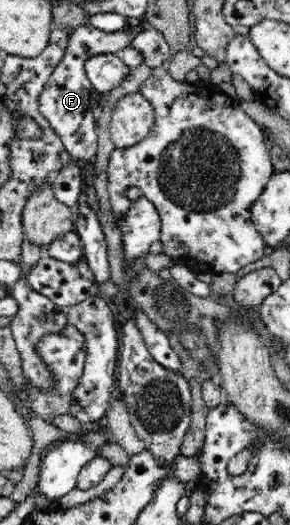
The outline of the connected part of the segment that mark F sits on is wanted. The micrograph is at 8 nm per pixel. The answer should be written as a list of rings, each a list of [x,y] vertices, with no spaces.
[[[130,22],[119,32],[103,32],[93,24],[82,25],[71,32],[63,58],[53,69],[43,92],[39,94],[38,109],[62,140],[63,146],[70,155],[79,160],[89,160],[96,156],[97,134],[95,133],[95,118],[93,108],[96,106],[100,94],[93,89],[92,82],[85,72],[85,60],[99,54],[119,52],[122,48],[130,46],[134,36],[139,34],[135,24]]]

